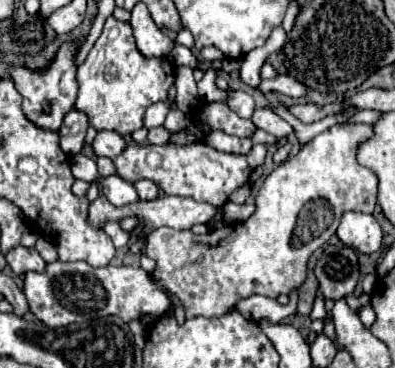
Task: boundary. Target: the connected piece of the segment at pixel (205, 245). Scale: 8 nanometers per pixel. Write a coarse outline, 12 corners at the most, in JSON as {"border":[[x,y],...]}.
{"border":[[369,123],[315,135],[255,213],[205,235],[159,227],[145,255],[187,319],[307,279],[345,211],[373,213]]}

